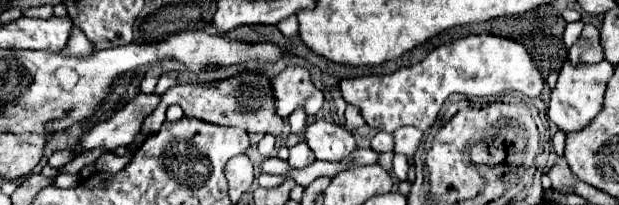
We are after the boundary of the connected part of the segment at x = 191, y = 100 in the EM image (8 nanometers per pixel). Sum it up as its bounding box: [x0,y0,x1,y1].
[141,71,285,137]

